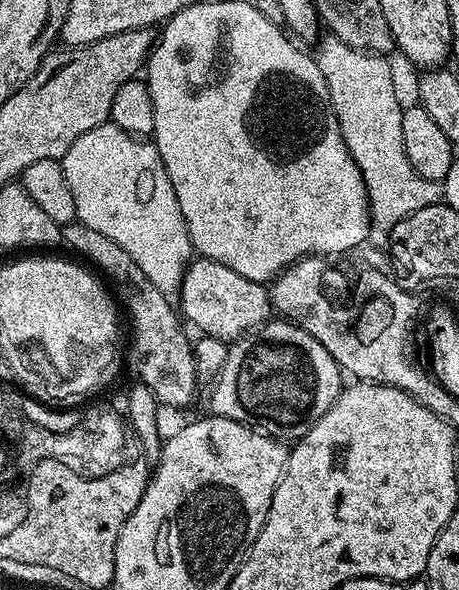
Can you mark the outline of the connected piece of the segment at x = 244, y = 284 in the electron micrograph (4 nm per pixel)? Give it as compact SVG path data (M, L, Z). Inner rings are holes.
M205 258L191 259L186 265L181 300L181 315L185 319L187 316L199 328L199 333L227 342L233 342L259 324L265 324L272 316L272 301L266 284L252 282L236 274L236 270L228 270L228 266Z

